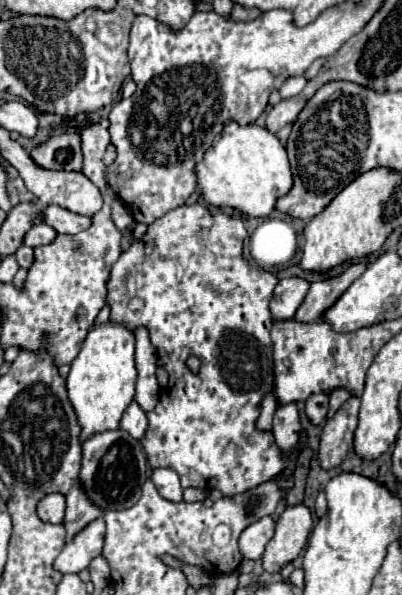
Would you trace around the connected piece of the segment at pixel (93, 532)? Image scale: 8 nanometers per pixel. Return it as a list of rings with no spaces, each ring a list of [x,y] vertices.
[[[103,517],[91,521],[83,531],[79,531],[59,553],[55,561],[55,569],[61,573],[79,573],[89,567],[91,559],[101,555],[105,537],[105,521]]]

